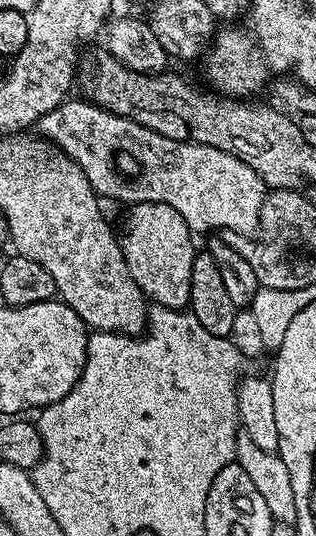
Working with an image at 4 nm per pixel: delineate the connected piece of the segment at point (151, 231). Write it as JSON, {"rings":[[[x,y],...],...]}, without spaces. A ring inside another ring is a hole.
{"rings":[[[140,202],[128,210],[118,241],[131,278],[150,303],[168,310],[186,309],[190,300],[191,265],[197,255],[192,230],[169,204]]]}

